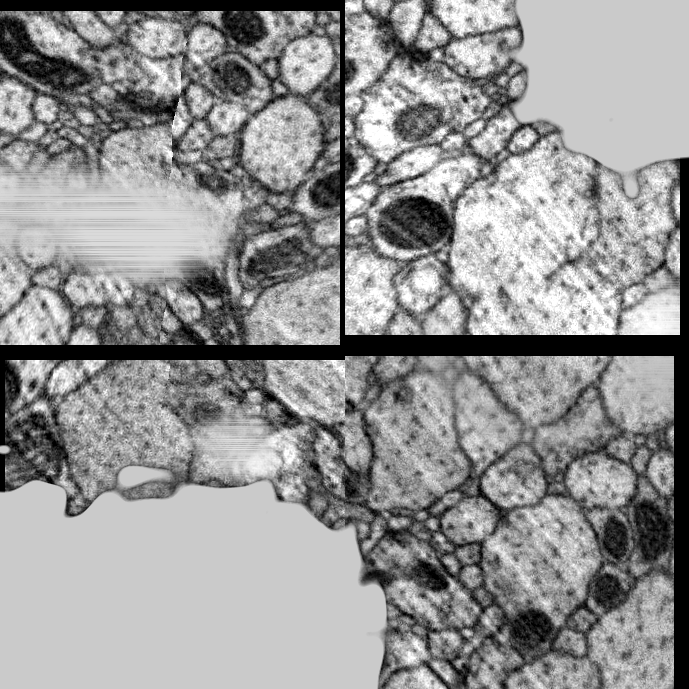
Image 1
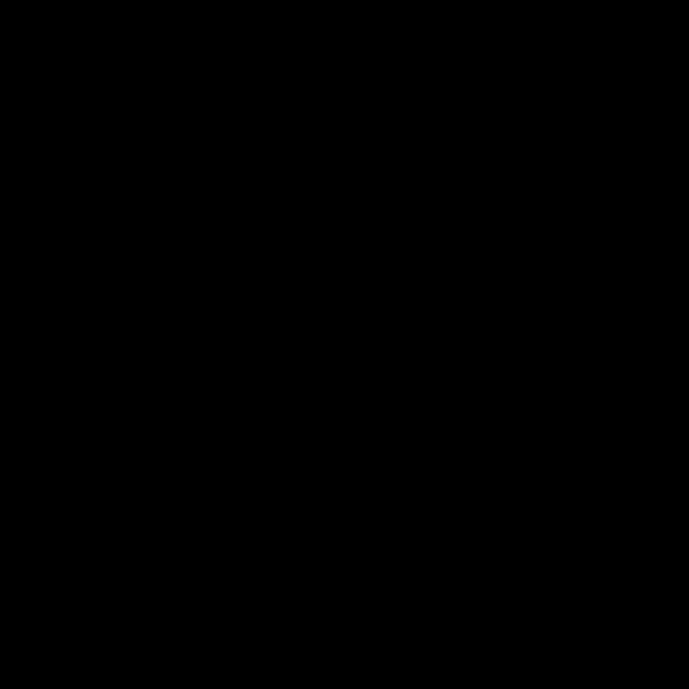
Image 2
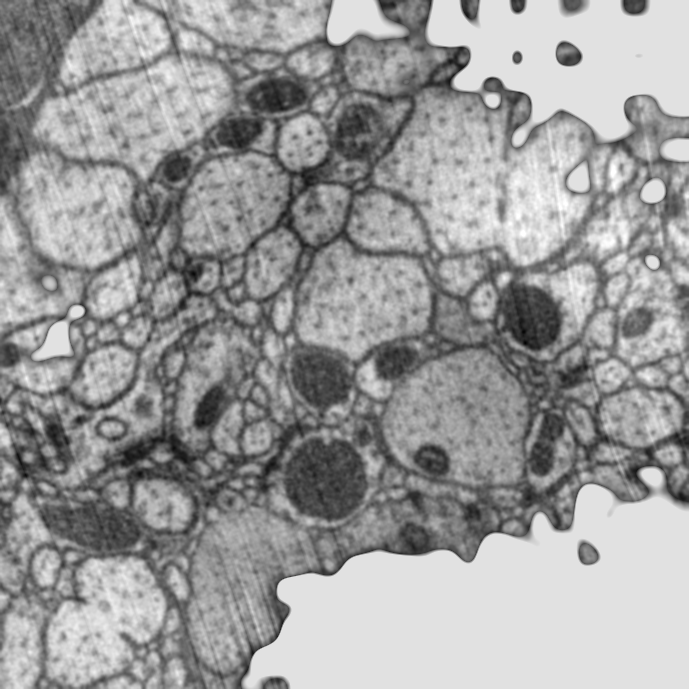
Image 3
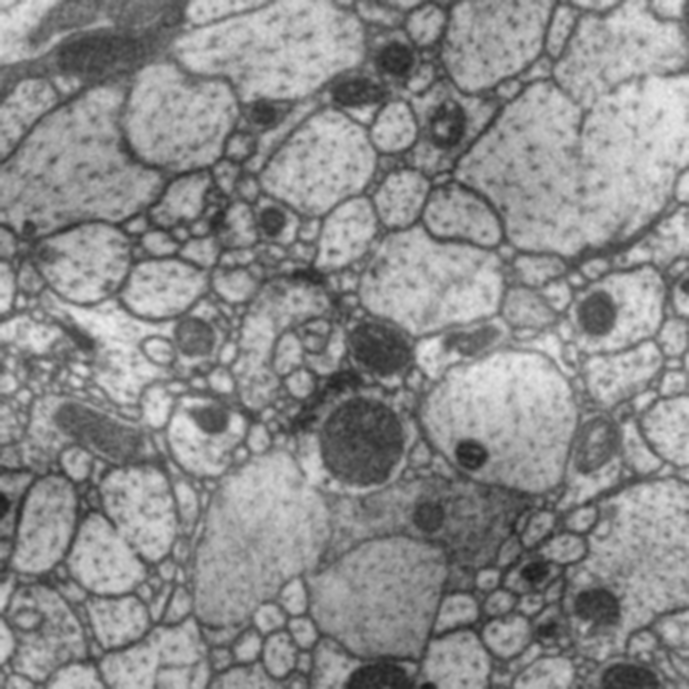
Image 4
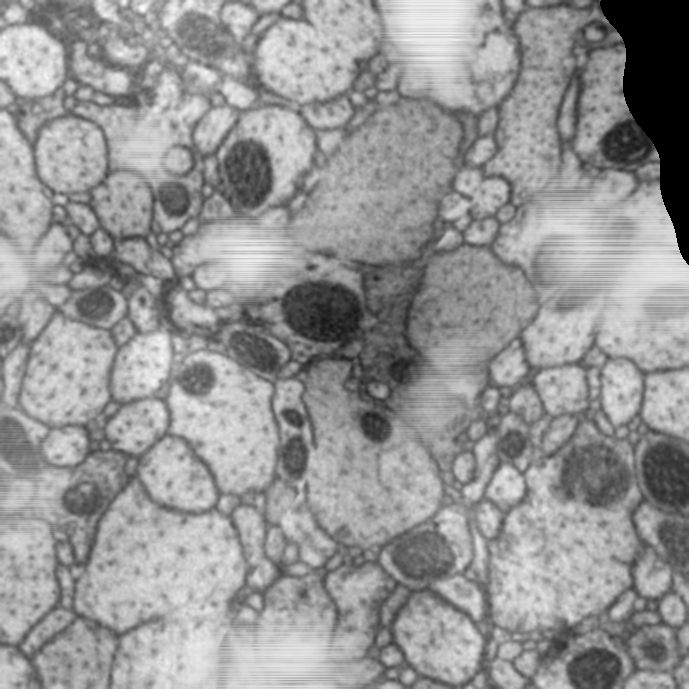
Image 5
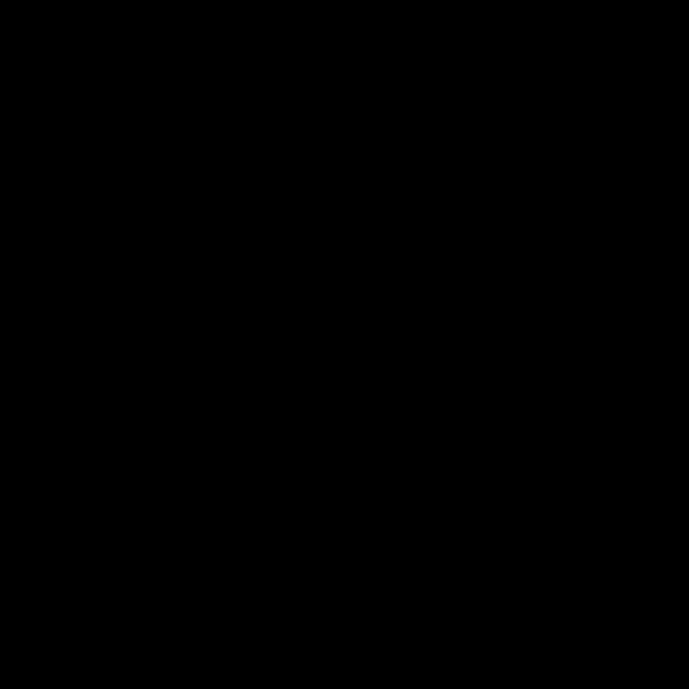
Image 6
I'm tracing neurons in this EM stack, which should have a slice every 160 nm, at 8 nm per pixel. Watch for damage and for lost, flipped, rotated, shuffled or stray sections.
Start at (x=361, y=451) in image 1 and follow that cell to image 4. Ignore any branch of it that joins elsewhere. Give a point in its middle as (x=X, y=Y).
(x=432, y=356)

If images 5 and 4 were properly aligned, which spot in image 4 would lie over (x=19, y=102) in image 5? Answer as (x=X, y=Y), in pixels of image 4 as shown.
(x=15, y=243)

